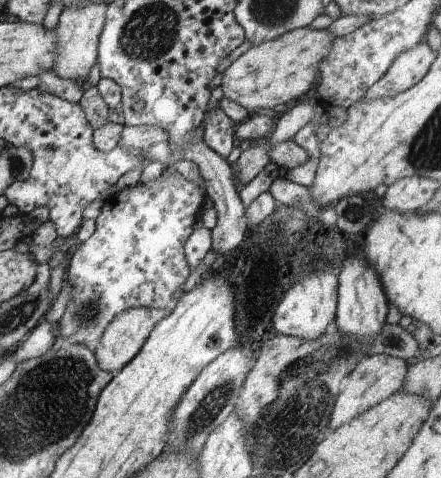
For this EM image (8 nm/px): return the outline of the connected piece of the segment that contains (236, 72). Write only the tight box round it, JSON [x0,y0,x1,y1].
[219,26,335,114]

